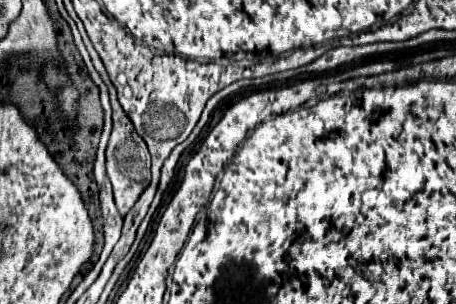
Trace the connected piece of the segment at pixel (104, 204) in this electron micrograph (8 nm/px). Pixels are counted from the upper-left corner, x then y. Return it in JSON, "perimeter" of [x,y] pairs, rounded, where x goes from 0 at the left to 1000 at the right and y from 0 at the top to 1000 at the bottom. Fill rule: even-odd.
{"perimeter":[[[221,618],[217,638],[221,658],[221,697],[226,697],[226,757],[230,757],[230,803],[226,822],[217,836],[217,855],[208,868],[230,868],[239,829],[248,822],[248,809],[257,803],[261,776],[265,776],[265,743],[270,743],[270,717],[261,711],[252,664],[248,664],[248,632],[243,618]]]}

